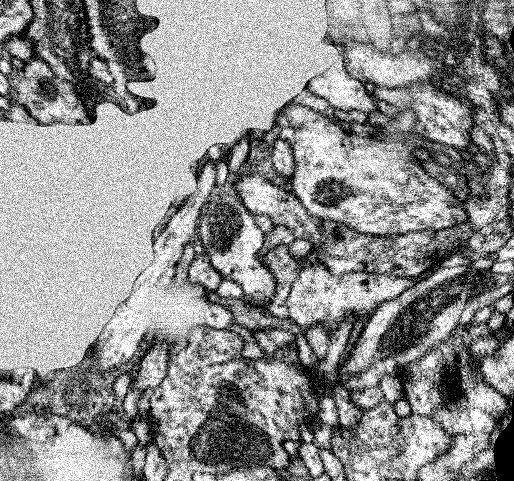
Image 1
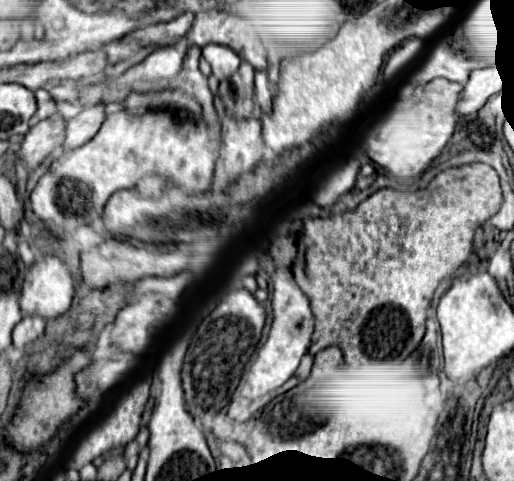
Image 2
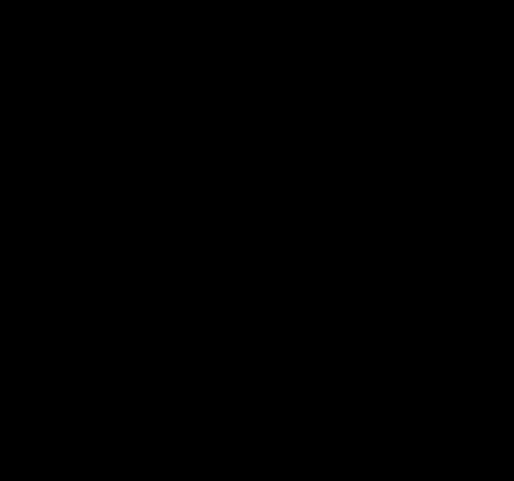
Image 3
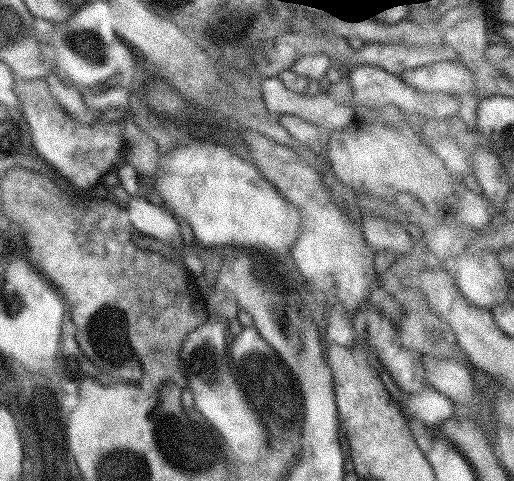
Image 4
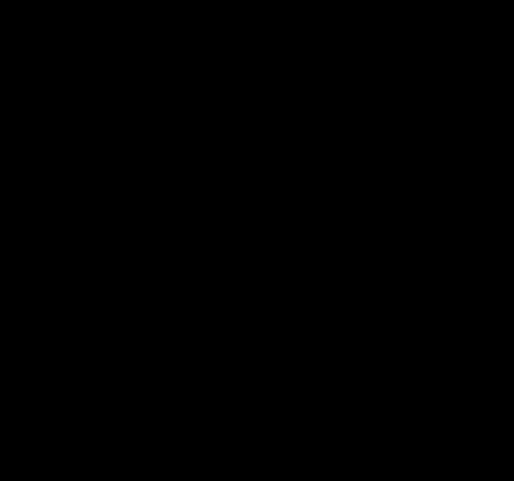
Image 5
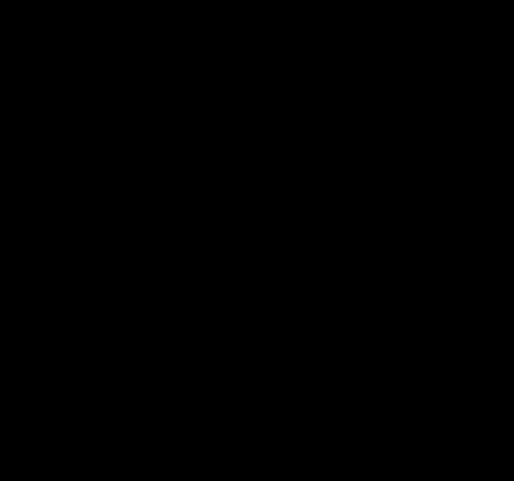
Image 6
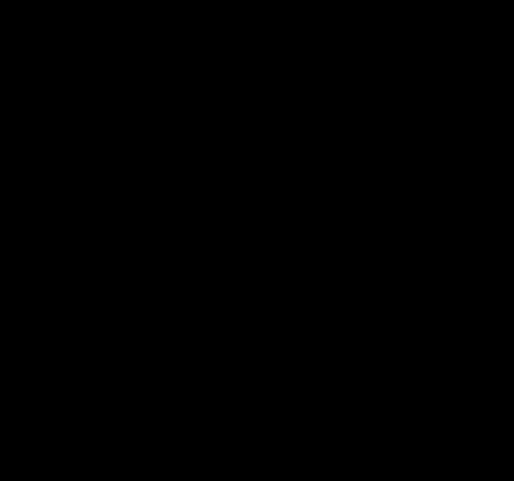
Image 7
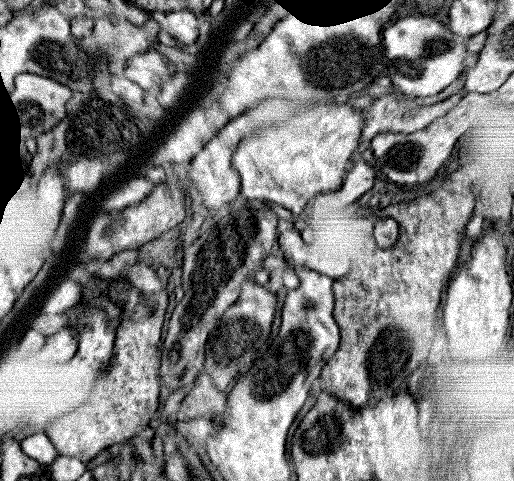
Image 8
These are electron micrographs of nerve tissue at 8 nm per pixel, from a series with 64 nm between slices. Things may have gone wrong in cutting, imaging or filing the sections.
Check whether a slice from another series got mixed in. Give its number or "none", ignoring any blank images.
1

